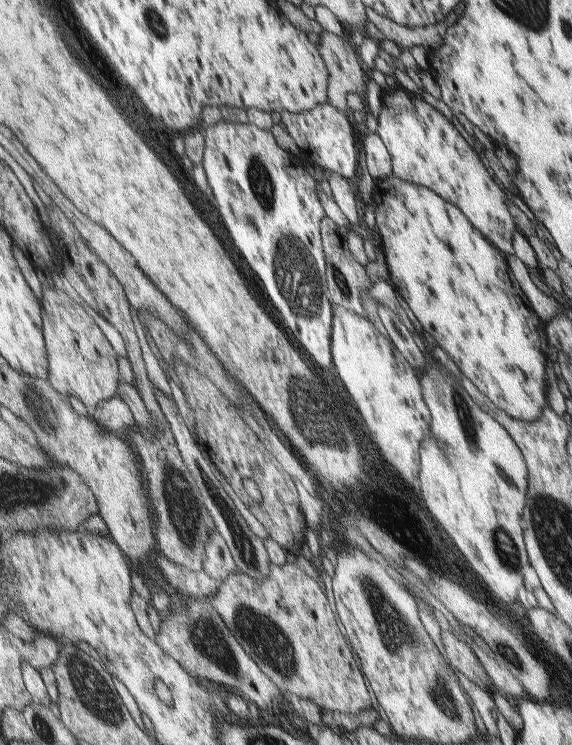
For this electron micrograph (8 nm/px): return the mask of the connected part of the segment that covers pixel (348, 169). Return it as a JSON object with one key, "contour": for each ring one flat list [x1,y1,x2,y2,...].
{"contour":[[324,103,302,114,282,112,281,118,282,126,292,136,297,146,308,154,314,164,322,166,328,174,336,173,346,179,354,177,357,173,356,164,359,156,356,154,356,136,354,136,350,115]]}

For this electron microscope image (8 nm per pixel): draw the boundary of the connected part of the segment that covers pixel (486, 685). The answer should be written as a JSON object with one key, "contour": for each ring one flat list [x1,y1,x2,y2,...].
{"contour":[[442,630,440,636,442,636,442,646,444,646,444,652,446,652,450,664,458,672,462,672,470,682,474,682,476,686,480,686,484,690,489,690,492,686,490,684,490,678,484,672,482,664,478,662,476,654,470,650,470,646,464,644,460,638,456,638,452,632]]}

